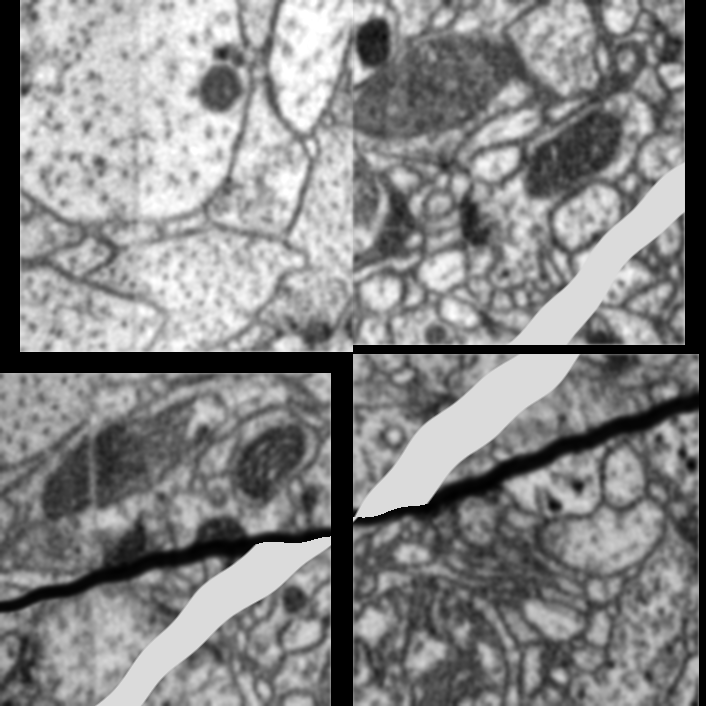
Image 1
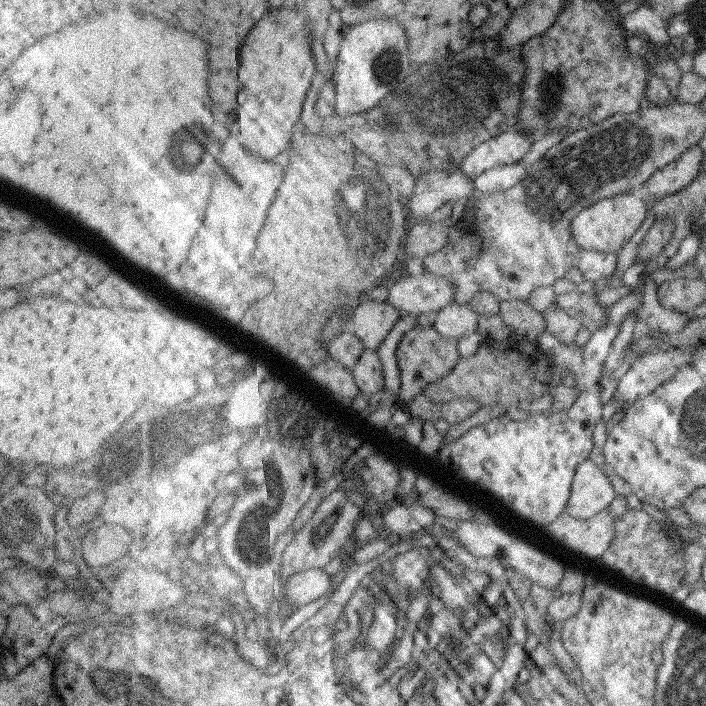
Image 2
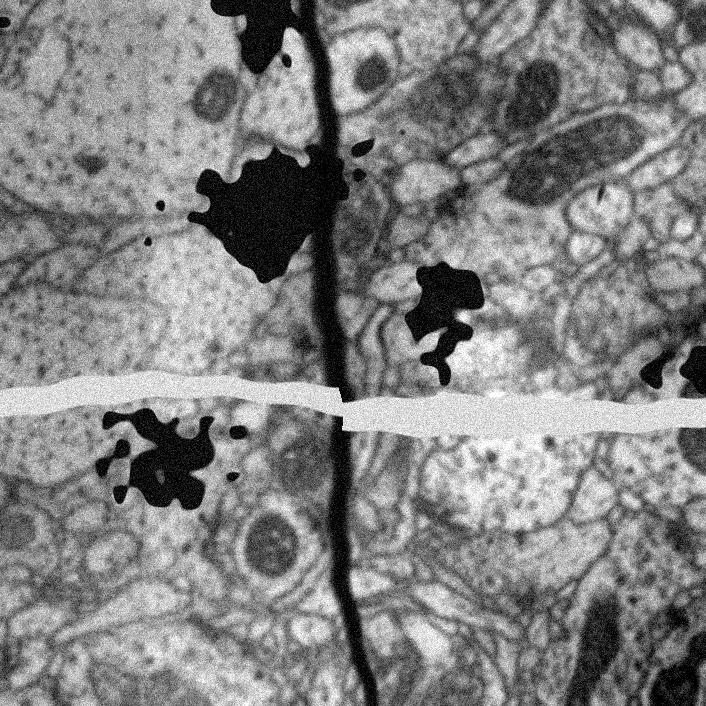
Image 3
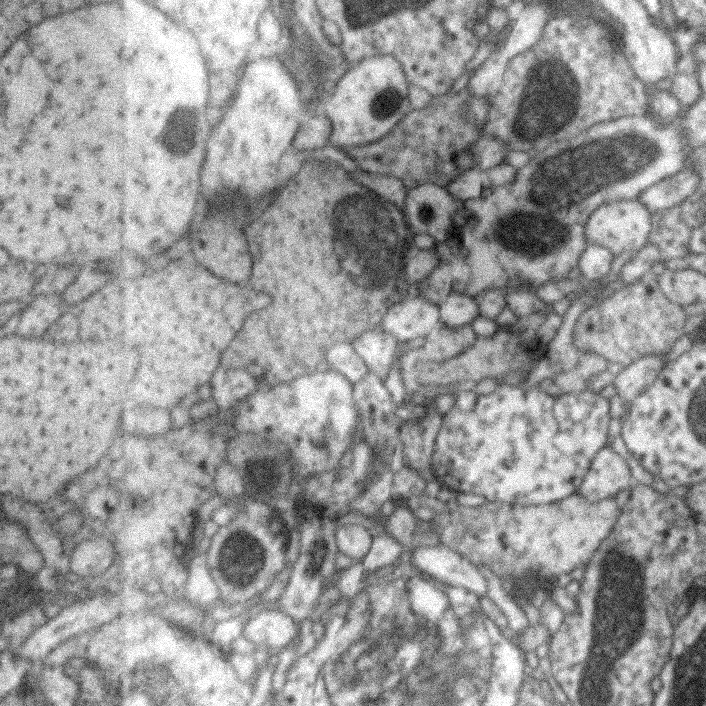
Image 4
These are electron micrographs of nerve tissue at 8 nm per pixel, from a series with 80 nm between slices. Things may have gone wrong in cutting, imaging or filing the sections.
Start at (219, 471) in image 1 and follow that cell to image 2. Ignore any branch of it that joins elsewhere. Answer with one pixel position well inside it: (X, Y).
(255, 455)

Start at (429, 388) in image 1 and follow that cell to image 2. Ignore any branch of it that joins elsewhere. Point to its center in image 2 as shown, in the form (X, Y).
(425, 357)

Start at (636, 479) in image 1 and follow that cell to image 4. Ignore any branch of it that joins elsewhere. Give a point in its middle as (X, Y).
(609, 475)

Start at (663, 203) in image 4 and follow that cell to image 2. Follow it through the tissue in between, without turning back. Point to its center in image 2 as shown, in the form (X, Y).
(674, 178)

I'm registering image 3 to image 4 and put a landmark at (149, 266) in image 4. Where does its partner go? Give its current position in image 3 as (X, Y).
(173, 228)

